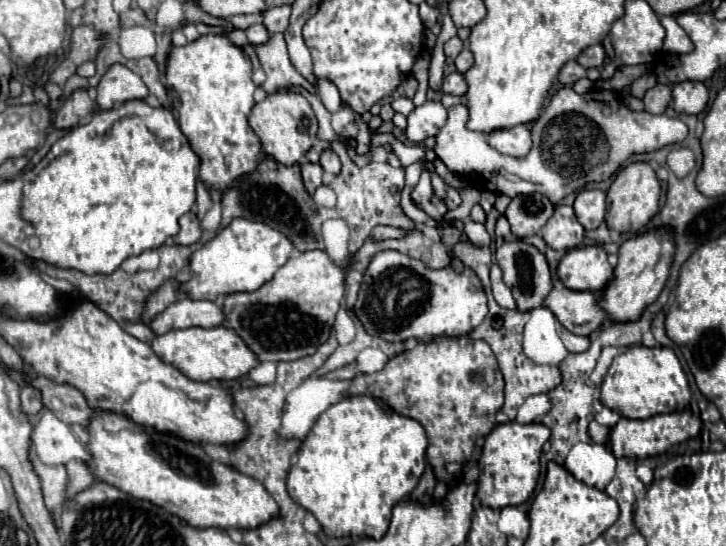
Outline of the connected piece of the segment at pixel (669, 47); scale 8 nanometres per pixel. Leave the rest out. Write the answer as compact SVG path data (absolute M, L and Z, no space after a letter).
M660 17L662 27L666 29L666 37L664 37L664 51L672 53L672 55L680 55L680 53L690 53L694 49L694 43L688 39L686 31L676 23L676 17Z

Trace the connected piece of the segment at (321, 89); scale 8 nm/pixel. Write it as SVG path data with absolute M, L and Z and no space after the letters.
M320 79L320 81L316 83L316 87L318 87L318 95L320 95L324 107L326 107L330 113L340 111L340 103L342 103L342 99L340 99L338 89L336 89L330 81L324 81L324 79Z

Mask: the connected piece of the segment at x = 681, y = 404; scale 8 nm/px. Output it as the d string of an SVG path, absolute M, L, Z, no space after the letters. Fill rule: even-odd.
M632 345L614 357L602 385L600 401L612 411L628 419L648 419L660 413L684 411L692 397L686 373L670 347L644 347Z

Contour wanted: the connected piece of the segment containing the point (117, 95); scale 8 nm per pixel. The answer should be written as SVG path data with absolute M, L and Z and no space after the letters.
M114 63L100 79L96 87L96 103L100 109L112 109L120 103L132 101L132 99L144 99L148 95L148 87L144 81L130 71L126 65Z

